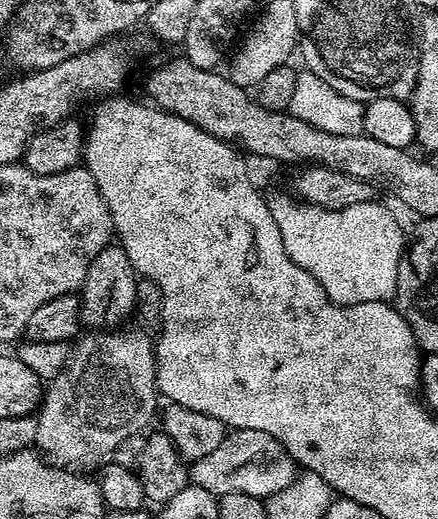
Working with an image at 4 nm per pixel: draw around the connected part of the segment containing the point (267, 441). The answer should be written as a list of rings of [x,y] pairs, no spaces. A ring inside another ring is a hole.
[[[229,429],[223,443],[219,443],[216,451],[211,451],[211,455],[203,455],[203,459],[192,462],[187,470],[188,480],[192,484],[203,487],[203,491],[211,491],[218,498],[227,493],[238,493],[268,499],[271,495],[283,491],[283,487],[291,487],[291,483],[299,476],[297,462],[291,459],[291,455],[276,439],[267,435],[267,431],[251,431],[250,429]]]

